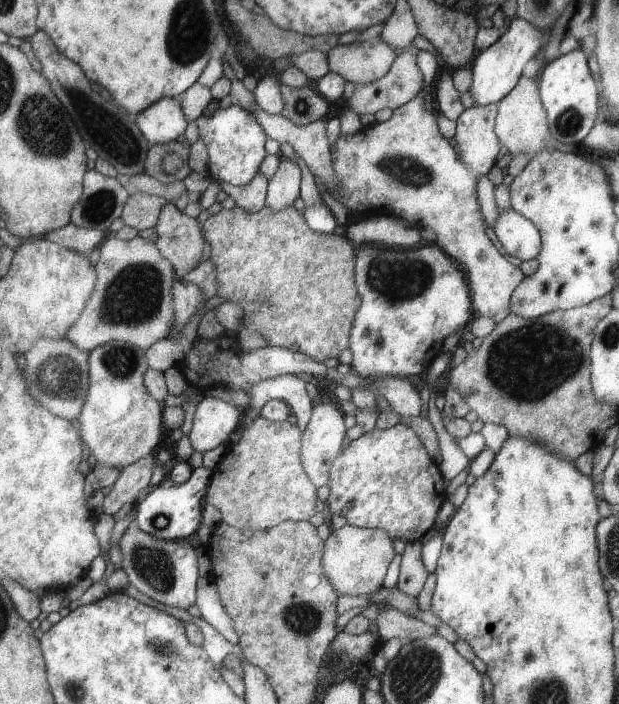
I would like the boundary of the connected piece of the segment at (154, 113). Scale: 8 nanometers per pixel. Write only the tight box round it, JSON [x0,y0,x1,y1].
[137,97,189,144]

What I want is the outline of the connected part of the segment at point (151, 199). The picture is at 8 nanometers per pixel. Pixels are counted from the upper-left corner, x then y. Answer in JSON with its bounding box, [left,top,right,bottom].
[122,193,168,231]

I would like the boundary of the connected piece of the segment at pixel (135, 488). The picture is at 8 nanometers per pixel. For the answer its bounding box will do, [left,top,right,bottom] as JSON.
[104,455,158,516]

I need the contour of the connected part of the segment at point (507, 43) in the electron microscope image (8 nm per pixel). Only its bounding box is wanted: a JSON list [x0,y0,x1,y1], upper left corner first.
[469,16,550,105]

